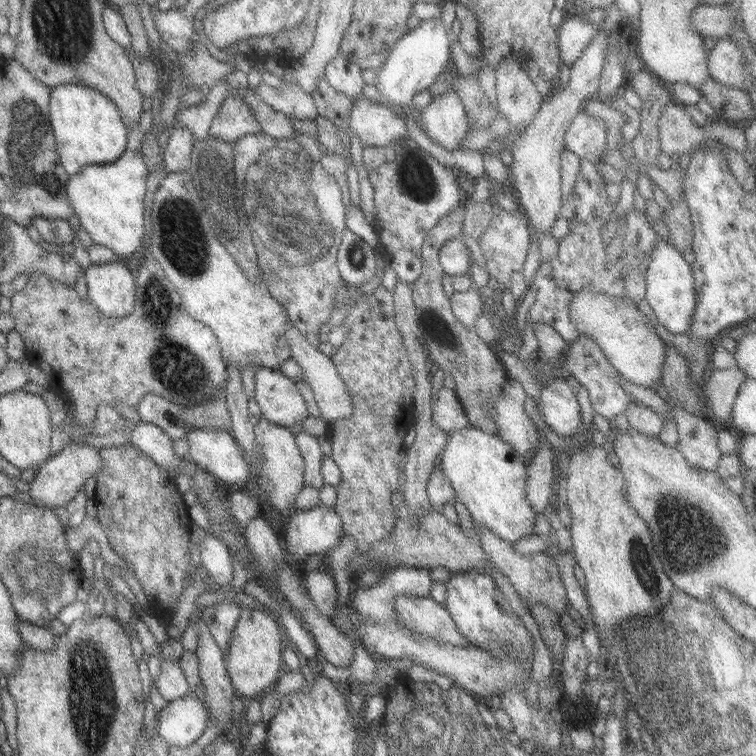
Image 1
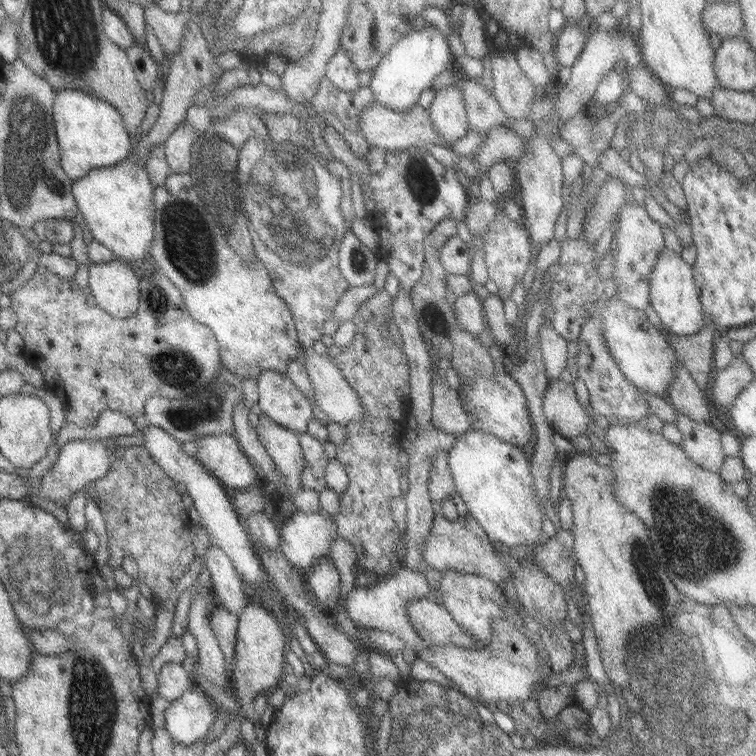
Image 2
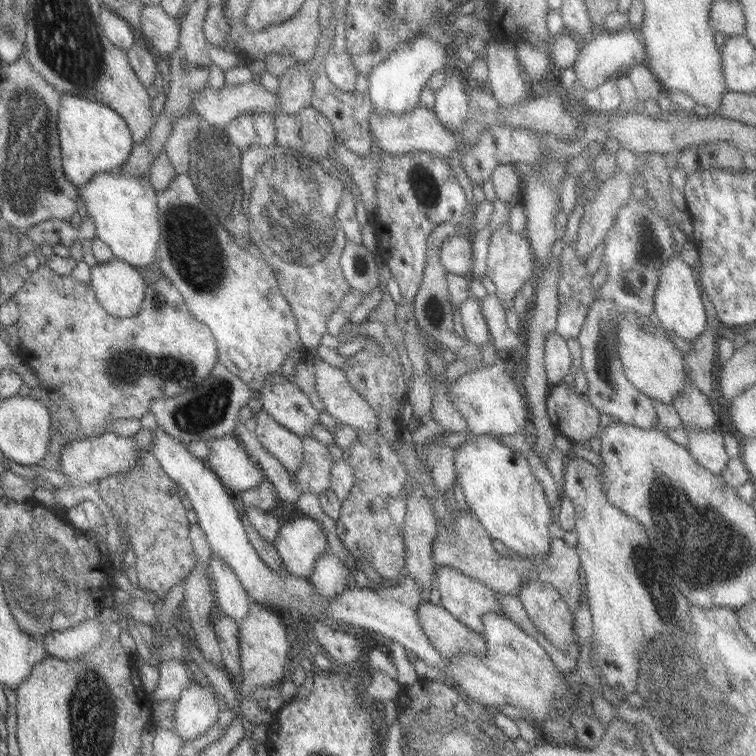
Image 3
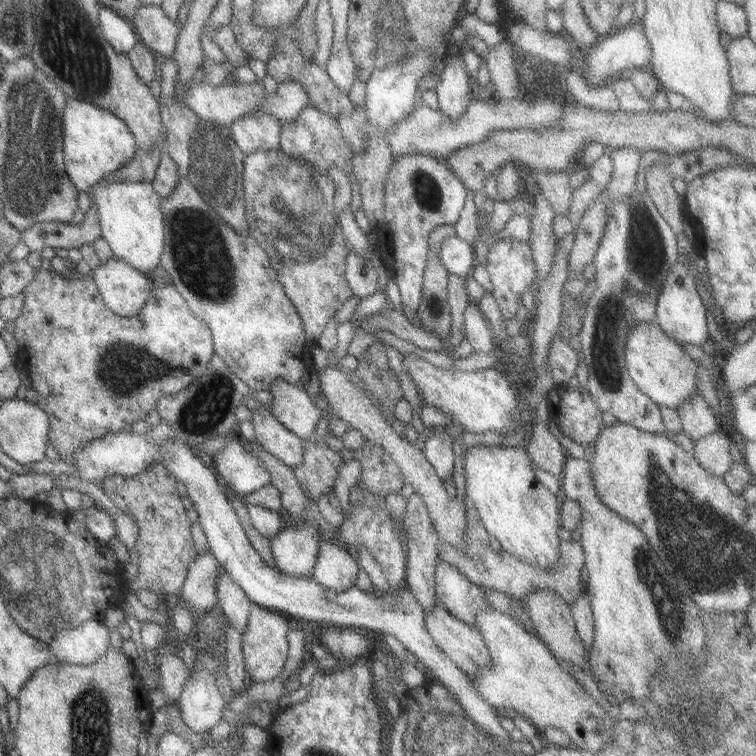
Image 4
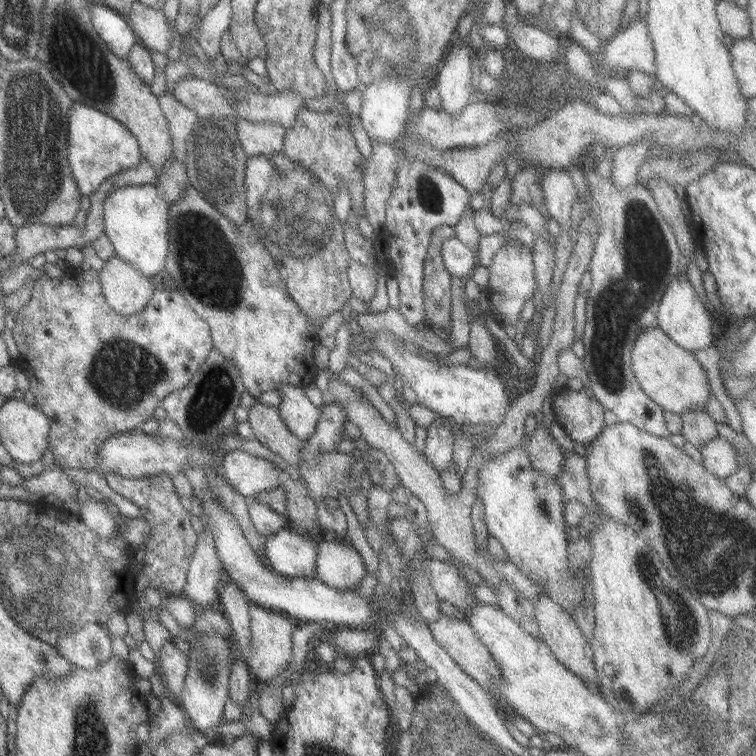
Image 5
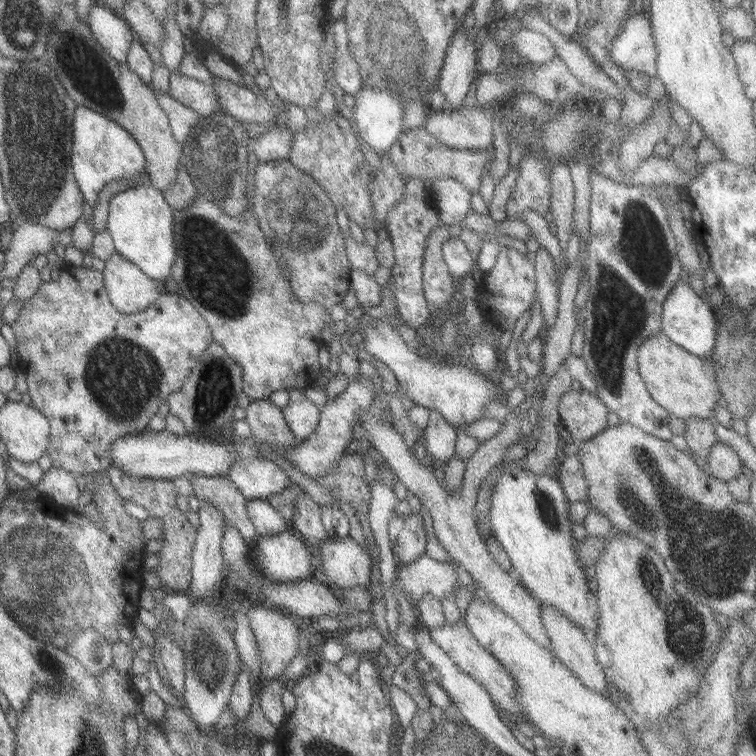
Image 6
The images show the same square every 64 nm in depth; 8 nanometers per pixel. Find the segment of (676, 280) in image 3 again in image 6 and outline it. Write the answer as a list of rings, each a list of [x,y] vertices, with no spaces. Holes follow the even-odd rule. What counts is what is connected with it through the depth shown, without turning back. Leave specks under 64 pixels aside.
[[[679,280],[663,302],[661,334],[667,336],[671,344],[679,346],[687,354],[697,356],[699,360],[705,360],[705,356],[713,354],[713,346],[715,346],[715,320],[713,318],[715,316],[713,316],[711,304],[703,302],[691,288],[687,288],[685,282]]]

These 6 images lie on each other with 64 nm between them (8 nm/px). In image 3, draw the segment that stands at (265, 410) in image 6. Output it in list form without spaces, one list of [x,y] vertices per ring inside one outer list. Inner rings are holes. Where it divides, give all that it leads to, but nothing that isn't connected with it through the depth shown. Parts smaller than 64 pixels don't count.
[[[255,412],[255,436],[259,444],[285,468],[285,472],[295,478],[303,462],[303,442],[297,434],[291,434],[285,426],[279,426],[265,412]]]

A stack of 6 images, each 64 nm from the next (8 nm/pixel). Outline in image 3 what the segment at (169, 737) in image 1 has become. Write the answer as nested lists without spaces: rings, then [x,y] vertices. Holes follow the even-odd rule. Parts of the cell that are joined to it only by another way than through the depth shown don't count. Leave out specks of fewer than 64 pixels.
[[[205,674],[201,678],[193,678],[191,684],[181,690],[181,696],[175,702],[173,732],[185,742],[195,740],[217,722],[219,710],[219,698],[215,696],[211,684],[207,684]]]

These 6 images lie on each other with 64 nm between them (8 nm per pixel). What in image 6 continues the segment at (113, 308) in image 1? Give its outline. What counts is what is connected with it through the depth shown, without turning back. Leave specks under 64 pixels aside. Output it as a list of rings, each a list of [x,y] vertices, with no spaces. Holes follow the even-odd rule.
[[[119,254],[105,260],[103,286],[113,308],[123,314],[141,312],[161,296],[155,280],[145,276],[133,262]]]

